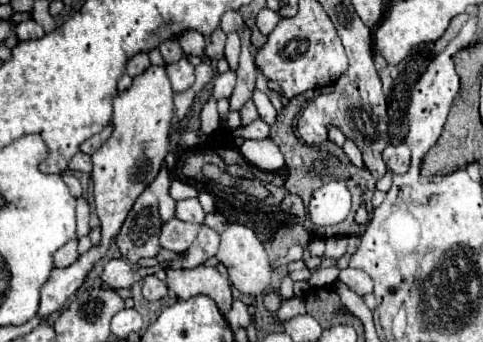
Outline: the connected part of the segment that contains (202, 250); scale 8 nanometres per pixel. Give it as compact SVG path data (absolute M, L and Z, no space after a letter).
M201 225L199 235L191 243L191 247L185 251L185 255L179 255L179 259L165 261L165 263L159 263L155 267L139 267L137 275L141 279L145 279L145 277L155 275L157 271L165 271L165 269L175 269L175 267L179 267L179 269L193 269L193 267L205 265L211 257L217 255L217 247L219 247L219 233L213 231L207 225Z

